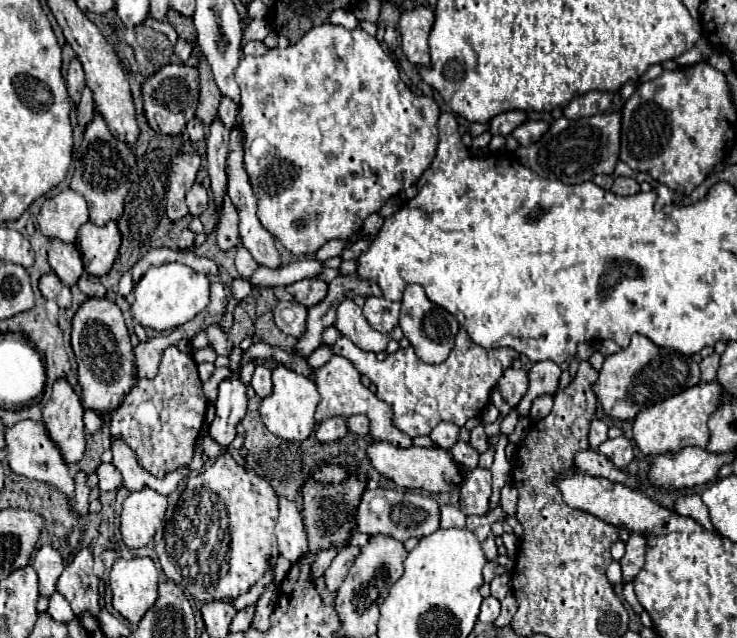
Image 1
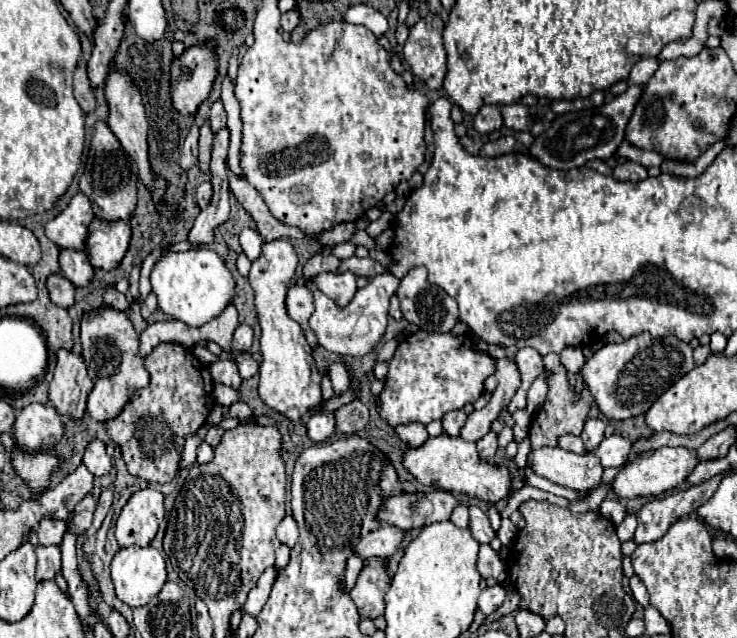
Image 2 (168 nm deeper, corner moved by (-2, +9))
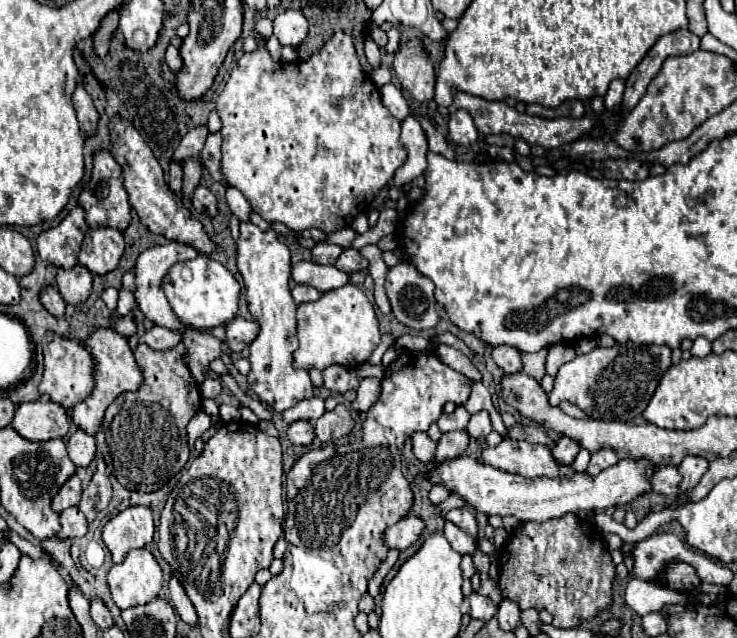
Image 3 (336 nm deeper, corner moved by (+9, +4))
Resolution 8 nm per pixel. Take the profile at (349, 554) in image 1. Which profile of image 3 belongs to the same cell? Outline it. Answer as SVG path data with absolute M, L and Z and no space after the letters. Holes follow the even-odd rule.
M406 515L404 519L400 519L396 525L388 527L384 541L390 549L408 549L410 545L414 545L420 535L424 531L424 519L418 515Z

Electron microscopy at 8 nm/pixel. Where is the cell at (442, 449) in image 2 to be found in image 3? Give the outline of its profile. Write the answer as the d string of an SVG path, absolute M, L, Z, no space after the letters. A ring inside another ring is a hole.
M458 457L442 465L432 463L432 481L446 485L452 493L464 497L468 505L476 507L476 511L484 515L514 515L520 521L548 521L564 517L566 513L588 513L630 503L638 495L652 491L648 483L652 471L654 467L646 459L624 459L594 477L584 471L574 473L572 479L528 479L484 465L472 457Z

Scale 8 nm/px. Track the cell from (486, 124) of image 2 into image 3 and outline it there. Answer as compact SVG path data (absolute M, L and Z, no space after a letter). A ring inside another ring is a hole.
M456 109L456 111L450 115L448 135L450 135L452 143L464 145L464 147L472 145L472 143L478 139L478 131L476 131L474 121L472 121L472 117L468 115L468 111Z

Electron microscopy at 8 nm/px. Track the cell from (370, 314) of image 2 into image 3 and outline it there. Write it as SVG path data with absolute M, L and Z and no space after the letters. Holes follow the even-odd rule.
M352 283L324 293L318 301L308 301L298 305L296 313L296 337L298 349L294 351L292 365L296 369L318 369L324 371L330 365L360 365L368 361L372 351L380 343L378 319L374 305L364 295L364 291Z

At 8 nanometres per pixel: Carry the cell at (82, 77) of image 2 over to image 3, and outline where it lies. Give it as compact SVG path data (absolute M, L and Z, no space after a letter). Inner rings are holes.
M76 87L74 95L72 95L72 103L74 103L74 109L78 113L78 121L80 121L80 127L86 135L94 135L96 133L96 127L98 127L98 111L90 99L90 95L86 93L84 87Z

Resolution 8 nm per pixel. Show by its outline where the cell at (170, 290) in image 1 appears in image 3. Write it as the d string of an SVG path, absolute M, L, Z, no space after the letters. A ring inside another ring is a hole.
M198 255L196 259L184 263L176 263L170 269L168 281L164 283L164 293L168 295L168 301L178 319L190 323L196 329L212 329L218 325L226 325L238 313L240 283L222 263L204 255Z

